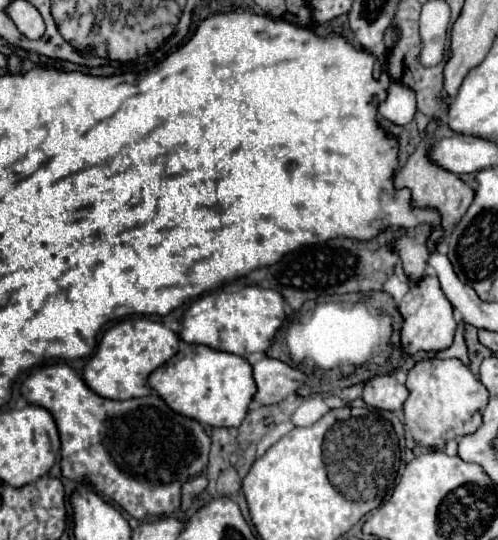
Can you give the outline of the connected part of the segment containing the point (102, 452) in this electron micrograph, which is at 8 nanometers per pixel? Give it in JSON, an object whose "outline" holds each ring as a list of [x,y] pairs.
{"outline":[[[57,362],[57,364],[49,364],[49,366],[41,366],[39,370],[35,370],[33,374],[29,374],[29,378],[21,384],[21,396],[29,402],[29,404],[39,404],[41,408],[49,410],[51,416],[55,418],[55,424],[59,428],[59,436],[61,436],[61,474],[77,484],[81,482],[87,482],[91,484],[91,488],[95,492],[99,492],[101,496],[109,498],[109,500],[115,500],[123,510],[127,510],[133,518],[137,520],[143,520],[147,516],[167,516],[167,514],[173,514],[179,504],[181,504],[181,486],[183,482],[189,478],[189,476],[197,476],[205,470],[207,466],[207,454],[209,454],[209,446],[211,446],[211,440],[209,436],[205,434],[203,426],[191,418],[185,418],[181,414],[175,414],[157,394],[149,394],[149,396],[141,396],[141,398],[131,398],[131,400],[109,400],[109,398],[101,398],[97,396],[93,390],[87,388],[87,384],[83,382],[83,378],[73,370],[69,368],[67,364],[63,362]]]}

